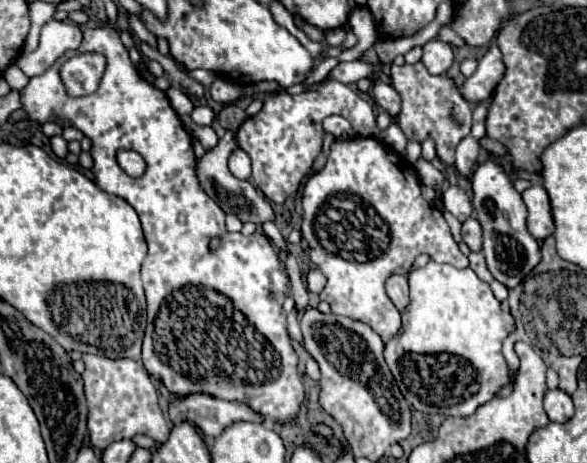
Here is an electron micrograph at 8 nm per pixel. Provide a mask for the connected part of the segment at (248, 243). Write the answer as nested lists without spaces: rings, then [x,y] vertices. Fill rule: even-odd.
[[[87,28],[77,50],[65,52],[47,72],[29,80],[25,90],[21,90],[21,102],[31,120],[39,124],[55,122],[63,128],[73,126],[91,138],[91,156],[95,160],[91,172],[95,184],[135,208],[149,246],[147,258],[141,266],[141,280],[147,296],[147,316],[151,316],[151,320],[155,320],[155,312],[159,312],[159,304],[163,304],[167,292],[175,292],[175,288],[183,288],[183,284],[207,284],[207,288],[231,296],[235,308],[239,308],[239,312],[243,312],[243,316],[267,336],[267,344],[279,352],[279,376],[275,376],[275,380],[263,380],[263,384],[239,384],[239,380],[227,380],[227,376],[215,376],[215,372],[191,380],[191,376],[175,372],[167,360],[159,360],[155,348],[151,348],[151,336],[147,336],[147,340],[143,340],[143,366],[151,378],[159,380],[171,396],[203,392],[219,400],[247,404],[253,412],[267,420],[275,420],[277,424],[293,422],[305,400],[305,388],[297,372],[299,358],[291,346],[287,312],[283,310],[283,300],[289,296],[289,278],[281,270],[277,252],[273,252],[265,234],[255,232],[243,236],[239,232],[227,232],[225,212],[203,192],[203,188],[199,188],[199,180],[195,180],[195,136],[185,130],[181,118],[171,108],[167,94],[149,84],[135,70],[119,32],[115,28]],[[85,52],[103,54],[109,66],[93,94],[73,98],[65,92],[65,86],[61,86],[59,72],[65,60]],[[123,148],[135,150],[143,156],[147,162],[143,176],[131,178],[117,166],[115,154]],[[211,238],[219,238],[215,250],[209,248]]]

